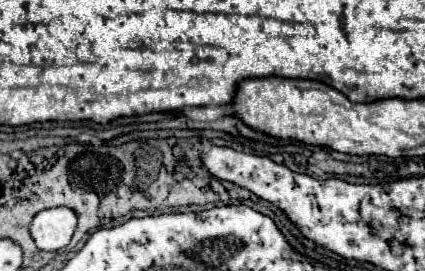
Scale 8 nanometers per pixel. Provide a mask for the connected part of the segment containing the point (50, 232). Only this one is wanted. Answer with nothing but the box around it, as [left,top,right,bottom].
[30,208,76,252]

